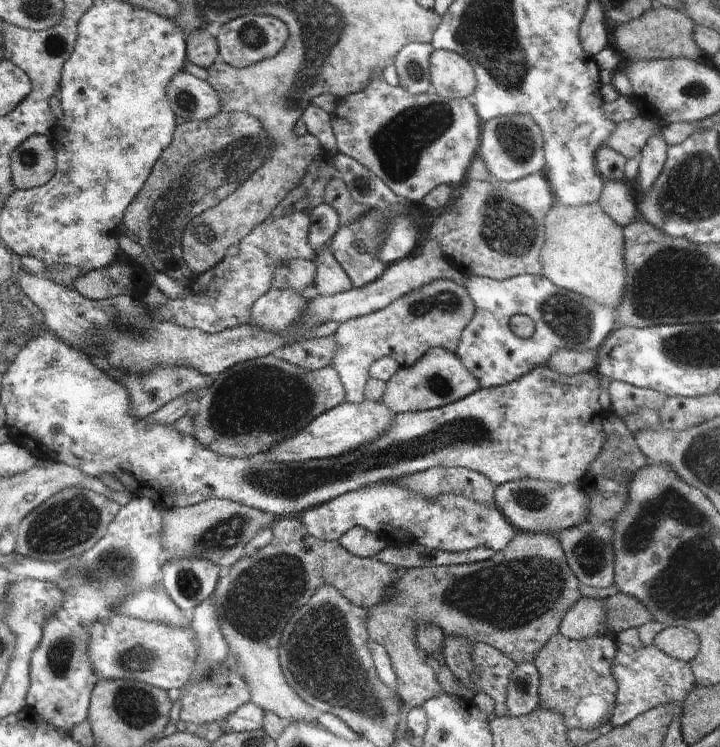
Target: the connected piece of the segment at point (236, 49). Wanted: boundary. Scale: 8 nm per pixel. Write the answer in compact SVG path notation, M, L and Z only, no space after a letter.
M246 14L222 24L216 44L219 61L235 68L245 68L276 56L288 38L288 28L278 18L266 14Z

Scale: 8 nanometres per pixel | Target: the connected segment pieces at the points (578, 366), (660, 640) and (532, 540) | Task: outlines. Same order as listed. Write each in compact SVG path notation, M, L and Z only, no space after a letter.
M558 348L548 358L546 367L564 375L595 372L597 368L597 350Z
M667 627L654 636L652 646L670 658L689 663L699 654L700 640L690 628Z
M518 531L503 550L496 551L488 560L466 565L414 566L398 569L401 576L398 576L393 588L394 594L367 609L368 619L365 624L369 641L380 644L388 652L396 672L397 696L411 709L416 706L422 708L430 698L438 697L438 694L443 692L432 666L426 662L426 655L415 642L418 624L436 624L444 636L464 638L471 643L488 644L506 654L518 665L520 662L534 661L536 652L542 650L552 636L560 633L562 618L582 598L582 582L568 566L557 534L528 534Z

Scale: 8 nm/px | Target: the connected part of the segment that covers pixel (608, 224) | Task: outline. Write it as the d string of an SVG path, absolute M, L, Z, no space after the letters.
M556 200L544 218L544 227L545 240L539 255L541 274L555 286L616 310L626 282L623 227L604 213L598 201L564 206Z

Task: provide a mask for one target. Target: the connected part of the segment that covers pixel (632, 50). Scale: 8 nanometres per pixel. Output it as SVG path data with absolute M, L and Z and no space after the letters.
M657 4L642 16L618 25L614 32L614 42L623 56L630 56L633 60L688 58L698 62L703 53L694 41L695 28L695 23L684 11Z

